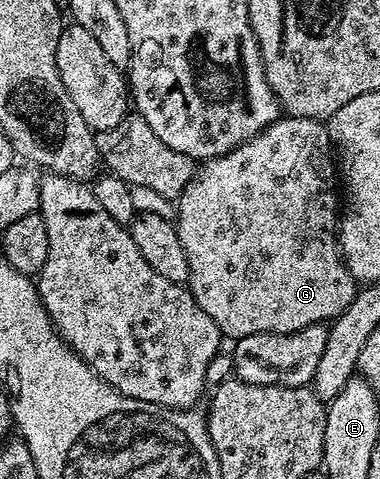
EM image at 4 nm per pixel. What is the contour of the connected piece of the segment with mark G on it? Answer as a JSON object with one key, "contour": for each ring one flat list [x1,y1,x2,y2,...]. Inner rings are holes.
{"contour":[[284,115,271,123,264,132,258,132,244,144,238,144,233,150,214,156,211,160,202,161,196,167,194,176,191,177,181,195,177,197,175,229,181,238,181,247,185,249,185,258,189,258,189,278,186,287,191,297,197,302,197,306,201,306,201,310,205,310,205,314,209,314,209,318,217,322,220,333,224,337,238,338,262,332,289,334,297,330,305,330,305,326,327,324,336,320,347,309,357,291,357,282,351,277,351,272,343,261,343,253,339,251,337,225,340,219,341,192,337,187,337,160,333,155,333,145,331,135,327,133,327,124,322,120]]}

